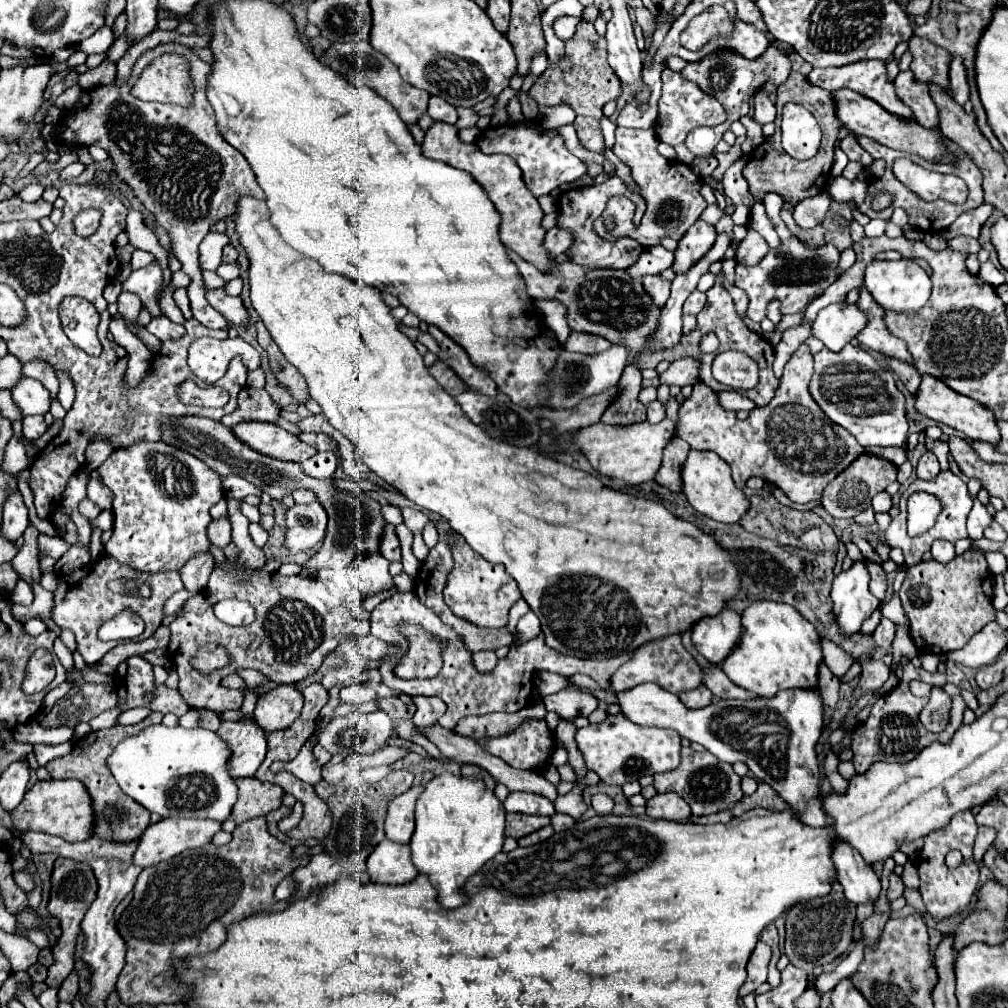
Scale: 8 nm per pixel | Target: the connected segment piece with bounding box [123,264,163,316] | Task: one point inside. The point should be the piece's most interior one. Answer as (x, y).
(145, 282)

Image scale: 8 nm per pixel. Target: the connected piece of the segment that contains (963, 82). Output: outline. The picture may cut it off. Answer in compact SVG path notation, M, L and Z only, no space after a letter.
M953 58L949 64L949 88L951 88L951 98L959 106L965 106L965 102L969 100L969 84L965 78L961 58Z

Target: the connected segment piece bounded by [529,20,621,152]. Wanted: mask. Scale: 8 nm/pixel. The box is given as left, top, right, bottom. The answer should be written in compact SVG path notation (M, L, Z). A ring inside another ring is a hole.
M581 20L577 32L571 40L565 40L565 56L555 64L555 68L547 68L537 82L529 88L529 96L539 106L553 106L553 104L567 104L577 112L573 122L581 144L593 152L603 152L603 134L601 134L601 108L609 100L617 100L621 94L621 82L617 80L615 72L607 64L607 50L605 38L597 34L595 26L587 20Z

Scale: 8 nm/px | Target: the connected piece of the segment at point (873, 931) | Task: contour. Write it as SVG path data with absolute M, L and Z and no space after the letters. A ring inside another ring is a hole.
M871 914L863 922L863 944L865 944L865 948L875 948L887 920L889 920L889 914Z

